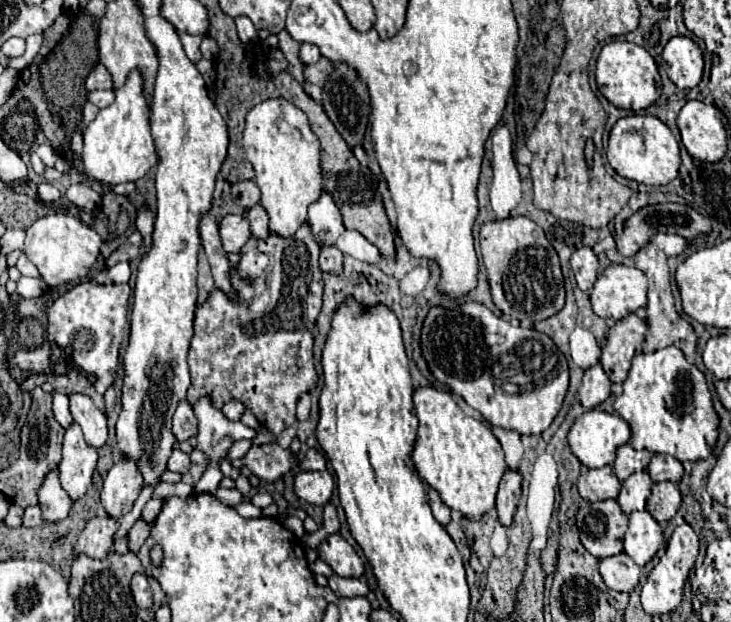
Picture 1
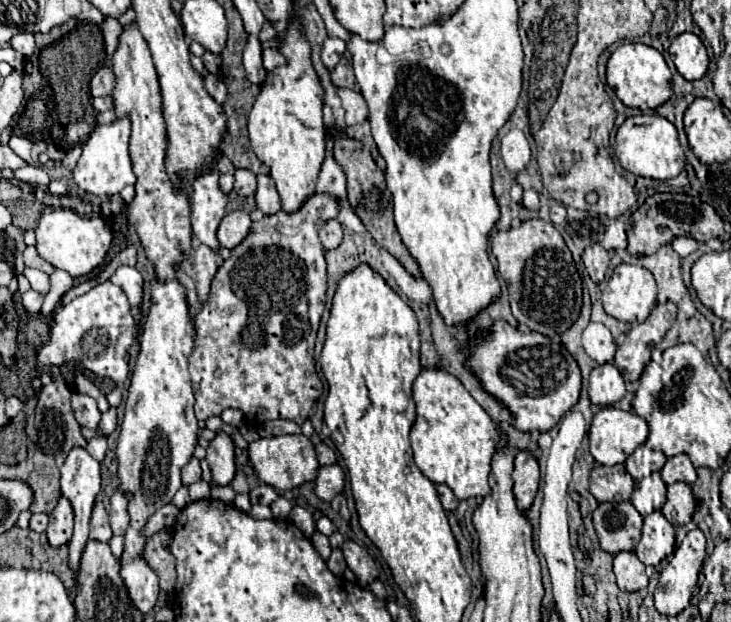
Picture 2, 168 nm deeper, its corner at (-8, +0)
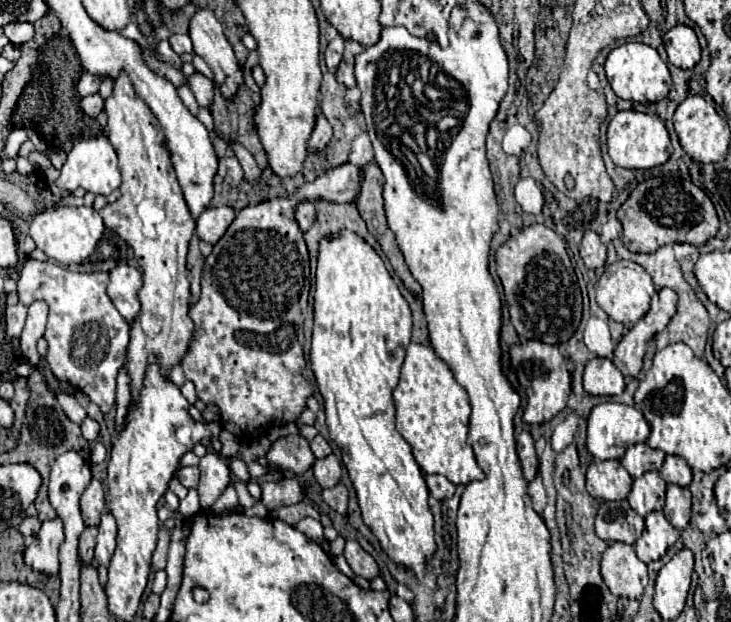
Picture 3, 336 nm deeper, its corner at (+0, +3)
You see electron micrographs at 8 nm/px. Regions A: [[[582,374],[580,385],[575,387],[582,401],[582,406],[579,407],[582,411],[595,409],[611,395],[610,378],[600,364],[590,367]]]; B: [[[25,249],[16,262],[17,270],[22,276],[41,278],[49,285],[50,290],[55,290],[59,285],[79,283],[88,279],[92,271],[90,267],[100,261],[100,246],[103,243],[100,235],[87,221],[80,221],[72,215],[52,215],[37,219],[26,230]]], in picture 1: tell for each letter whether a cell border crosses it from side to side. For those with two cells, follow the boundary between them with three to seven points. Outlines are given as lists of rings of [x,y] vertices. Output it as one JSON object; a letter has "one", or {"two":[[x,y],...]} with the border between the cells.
{"A":"one","B":{"two":[[23,254],[35,266],[40,276]]}}

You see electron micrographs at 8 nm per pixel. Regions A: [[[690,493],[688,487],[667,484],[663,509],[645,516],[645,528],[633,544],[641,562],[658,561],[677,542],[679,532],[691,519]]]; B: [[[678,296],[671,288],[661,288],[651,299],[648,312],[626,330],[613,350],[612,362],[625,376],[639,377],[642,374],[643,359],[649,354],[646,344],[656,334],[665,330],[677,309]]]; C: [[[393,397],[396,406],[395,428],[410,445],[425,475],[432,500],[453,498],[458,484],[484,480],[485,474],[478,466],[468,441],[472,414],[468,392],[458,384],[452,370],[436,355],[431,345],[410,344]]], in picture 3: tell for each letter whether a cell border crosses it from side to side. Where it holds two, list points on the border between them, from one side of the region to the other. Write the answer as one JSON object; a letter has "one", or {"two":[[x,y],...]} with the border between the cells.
{"A":{"two":[[661,510],[667,520],[679,531]]},"B":"one","C":{"two":[[425,475],[441,474],[455,485]]}}

